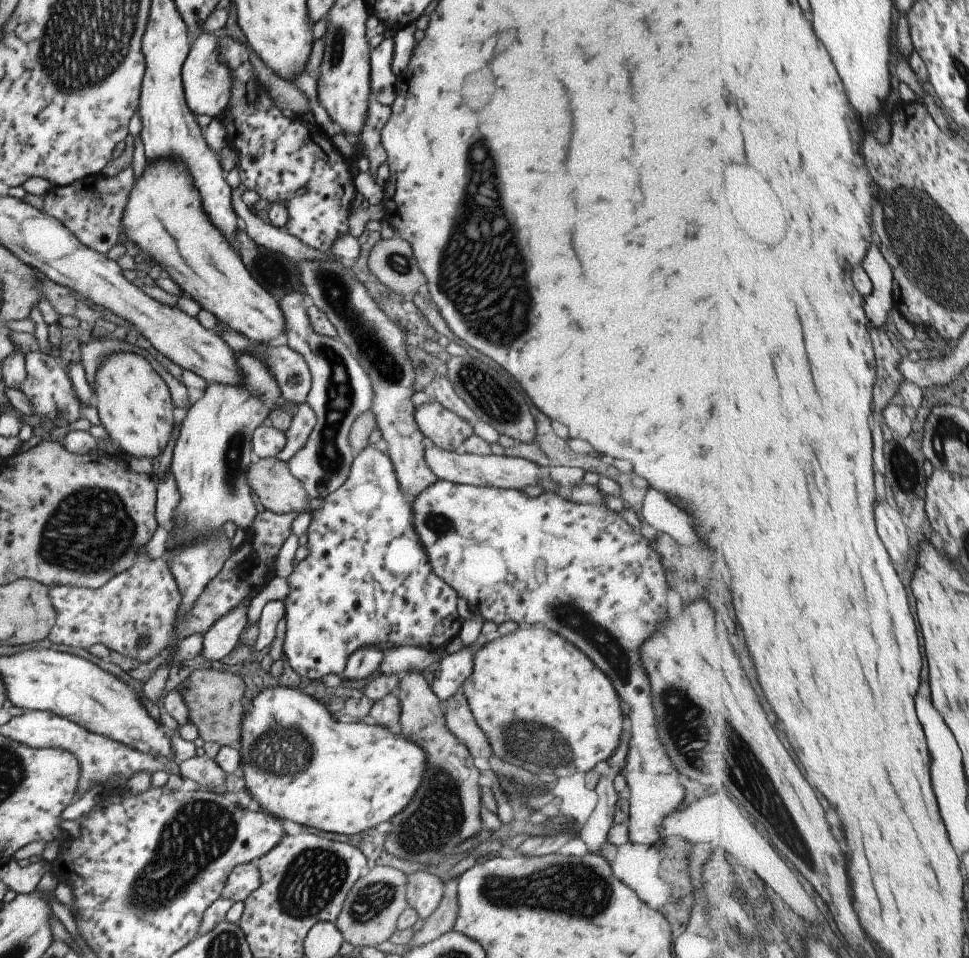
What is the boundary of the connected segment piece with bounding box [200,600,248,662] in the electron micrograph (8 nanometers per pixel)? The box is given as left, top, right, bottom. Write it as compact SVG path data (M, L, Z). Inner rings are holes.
M248 600L238 604L234 610L224 614L203 636L200 655L207 660L219 661L228 656L239 644L240 634L247 624Z

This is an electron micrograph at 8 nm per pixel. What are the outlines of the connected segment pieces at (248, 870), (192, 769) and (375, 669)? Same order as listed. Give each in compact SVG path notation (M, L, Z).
M256 861L236 866L230 872L221 896L232 902L246 900L254 890L260 888L260 881L261 877Z
M194 755L179 763L181 775L200 784L203 788L218 788L226 784L228 776L216 764L214 759L203 755Z
M380 644L368 646L368 648L358 648L349 657L341 676L350 682L360 682L360 680L366 680L368 676L379 673L384 651L384 648L380 648Z

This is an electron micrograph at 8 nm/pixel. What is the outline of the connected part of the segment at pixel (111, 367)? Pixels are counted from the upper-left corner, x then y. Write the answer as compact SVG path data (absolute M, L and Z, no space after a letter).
M122 351L106 354L100 369L96 368L96 370L98 372L94 378L94 394L96 394L96 408L102 426L110 434L110 438L126 453L126 461L130 457L156 460L170 442L170 436L174 432L174 416L172 414L174 403L172 403L166 382L144 358Z

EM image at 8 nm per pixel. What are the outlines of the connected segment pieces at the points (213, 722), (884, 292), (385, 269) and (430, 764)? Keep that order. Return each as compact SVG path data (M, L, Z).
M214 668L194 670L176 689L187 706L189 720L196 726L204 742L210 740L221 747L239 747L242 740L242 716L246 710L250 710L249 704L242 702L246 684L239 676Z
M872 246L864 268L875 286L874 292L868 296L868 316L872 318L874 328L886 328L888 316L892 316L892 308L896 308L897 289L895 270L891 262L888 262L882 246Z
M396 234L376 242L368 255L367 271L394 292L413 294L426 284L426 276L412 252L412 246Z
M400 672L396 693L401 704L402 735L426 752L426 768L412 802L392 817L394 830L387 834L384 848L402 860L444 868L458 862L461 857L454 854L456 846L476 836L483 827L480 770L474 766L468 748L446 728L442 701L432 692L422 672Z

